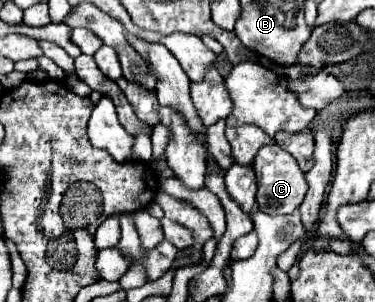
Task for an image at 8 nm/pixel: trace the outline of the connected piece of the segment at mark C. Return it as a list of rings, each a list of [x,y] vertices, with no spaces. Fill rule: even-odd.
[[[271,143],[271,145],[259,149],[259,153],[253,161],[253,169],[257,173],[257,187],[259,187],[257,189],[257,207],[261,211],[265,211],[269,215],[287,215],[287,213],[293,213],[301,205],[301,201],[309,189],[309,185],[305,181],[305,173],[299,169],[297,161],[287,151],[283,151],[277,143]]]

